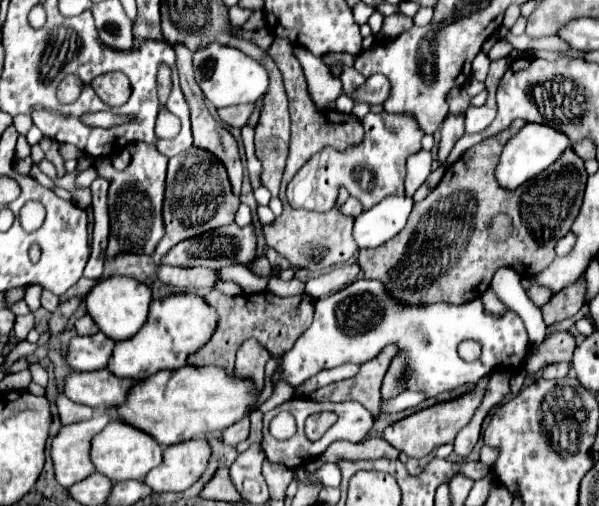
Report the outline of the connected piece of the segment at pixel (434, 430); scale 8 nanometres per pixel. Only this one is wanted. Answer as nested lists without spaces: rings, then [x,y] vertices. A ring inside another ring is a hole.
[[[482,378],[472,390],[468,390],[466,394],[462,394],[462,396],[458,396],[454,400],[434,404],[430,408],[424,408],[424,410],[420,410],[416,414],[410,414],[410,416],[390,424],[384,430],[384,440],[388,440],[394,448],[406,452],[410,458],[422,458],[422,456],[428,456],[434,448],[438,448],[442,444],[452,444],[458,430],[462,430],[472,420],[476,408],[480,406],[480,402],[484,398],[484,392],[486,392],[486,386],[488,386],[488,380],[490,378]]]

